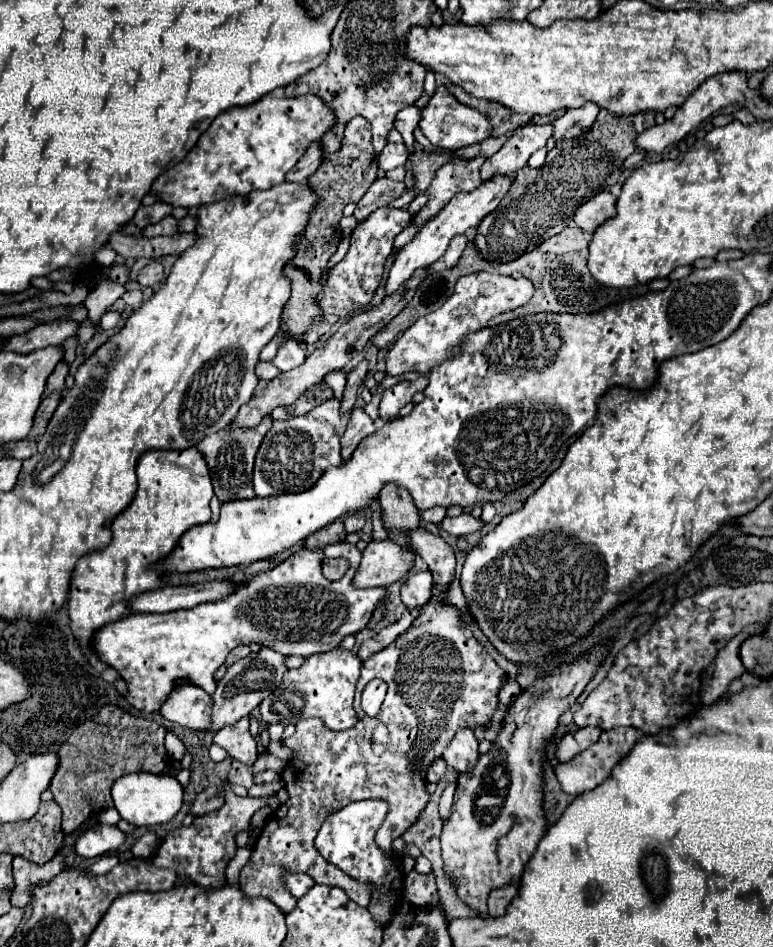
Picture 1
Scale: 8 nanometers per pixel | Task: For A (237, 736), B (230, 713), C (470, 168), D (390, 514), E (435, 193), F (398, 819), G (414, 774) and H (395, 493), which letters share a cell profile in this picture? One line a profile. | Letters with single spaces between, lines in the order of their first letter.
A
B
C E
D H
F G

